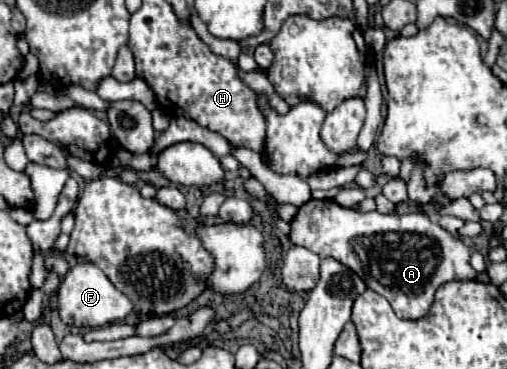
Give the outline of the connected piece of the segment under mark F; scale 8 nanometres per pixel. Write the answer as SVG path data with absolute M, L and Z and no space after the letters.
M78 263L68 269L58 287L58 311L60 319L76 327L102 327L112 321L122 321L132 313L132 303L124 297L94 263Z

